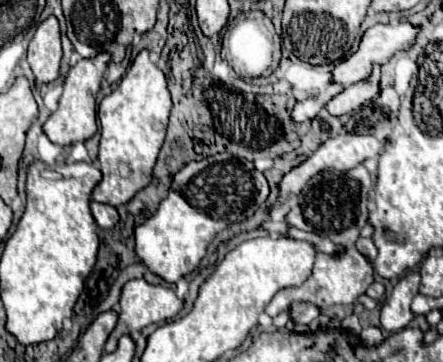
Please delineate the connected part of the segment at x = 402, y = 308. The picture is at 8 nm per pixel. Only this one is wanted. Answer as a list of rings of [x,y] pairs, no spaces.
[[[416,271],[404,275],[394,285],[390,297],[386,297],[386,303],[382,307],[382,317],[380,317],[382,329],[396,333],[414,319],[410,303],[414,295],[418,295],[418,287],[420,287],[420,275]]]

